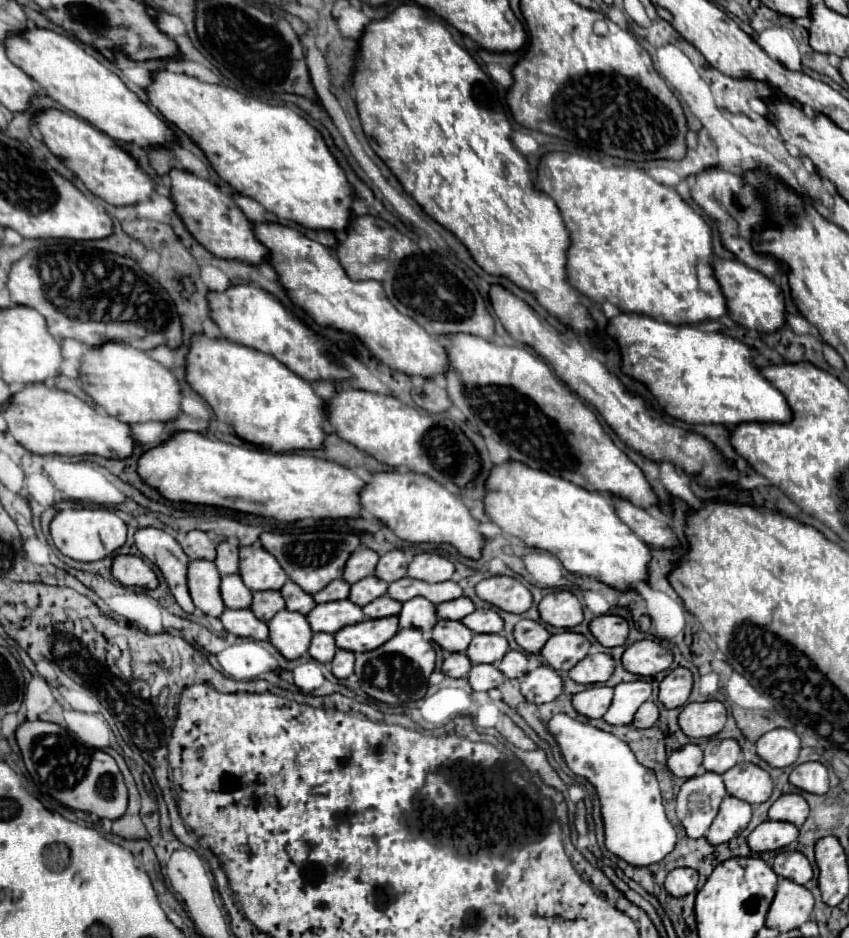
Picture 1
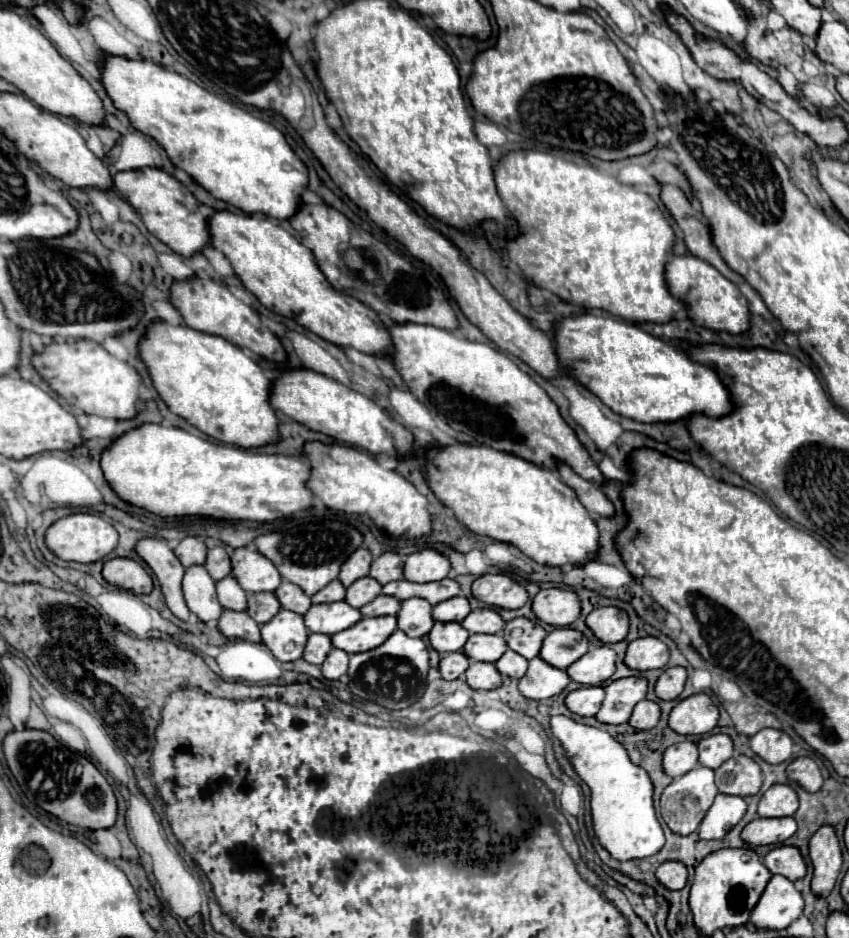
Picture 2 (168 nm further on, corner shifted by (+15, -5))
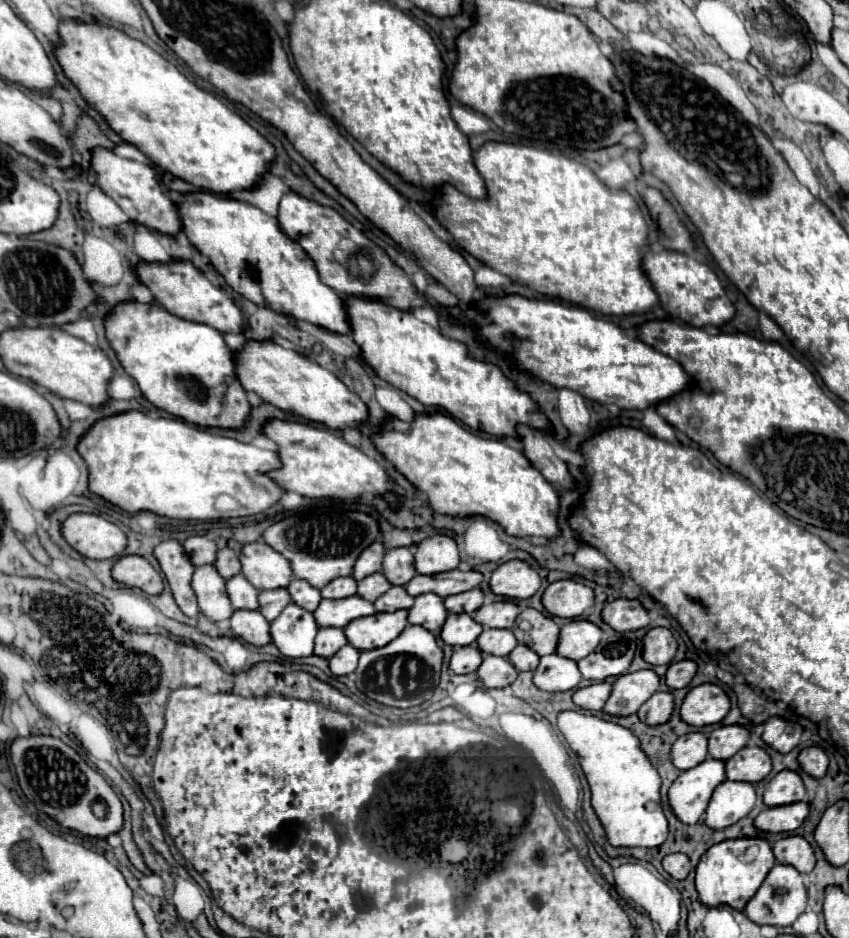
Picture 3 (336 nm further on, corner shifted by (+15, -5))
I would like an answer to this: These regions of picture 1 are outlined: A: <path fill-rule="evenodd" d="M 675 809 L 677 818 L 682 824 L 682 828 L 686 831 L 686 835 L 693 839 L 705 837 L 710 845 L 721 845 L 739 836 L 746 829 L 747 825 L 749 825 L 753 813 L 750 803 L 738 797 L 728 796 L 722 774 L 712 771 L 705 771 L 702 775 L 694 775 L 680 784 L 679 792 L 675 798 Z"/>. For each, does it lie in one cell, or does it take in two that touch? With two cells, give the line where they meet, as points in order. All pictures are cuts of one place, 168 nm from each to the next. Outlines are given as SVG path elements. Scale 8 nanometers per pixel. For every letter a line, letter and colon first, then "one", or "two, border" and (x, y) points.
A: two, border (727, 795), (720, 802), (717, 813), (704, 836)

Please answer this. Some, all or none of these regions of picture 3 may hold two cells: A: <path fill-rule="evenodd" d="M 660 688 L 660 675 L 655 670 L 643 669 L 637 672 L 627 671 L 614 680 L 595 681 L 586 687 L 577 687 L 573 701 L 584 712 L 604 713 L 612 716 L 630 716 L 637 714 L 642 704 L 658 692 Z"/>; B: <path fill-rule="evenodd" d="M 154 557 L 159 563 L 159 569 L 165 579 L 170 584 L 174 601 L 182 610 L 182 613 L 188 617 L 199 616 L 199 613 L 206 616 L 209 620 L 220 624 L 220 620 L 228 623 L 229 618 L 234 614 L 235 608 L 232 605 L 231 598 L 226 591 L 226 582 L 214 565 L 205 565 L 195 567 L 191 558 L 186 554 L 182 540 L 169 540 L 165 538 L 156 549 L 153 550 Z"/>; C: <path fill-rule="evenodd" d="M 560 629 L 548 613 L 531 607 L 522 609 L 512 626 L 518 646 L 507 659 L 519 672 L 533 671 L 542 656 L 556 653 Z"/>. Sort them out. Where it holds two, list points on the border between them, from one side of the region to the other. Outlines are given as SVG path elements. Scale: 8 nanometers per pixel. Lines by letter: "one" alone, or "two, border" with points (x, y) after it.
A: two, border (612, 680), (611, 691), (603, 704), (603, 709)
B: two, border (195, 567), (191, 575), (190, 584), (195, 593), (200, 612)
C: two, border (518, 643), (530, 646), (540, 657)

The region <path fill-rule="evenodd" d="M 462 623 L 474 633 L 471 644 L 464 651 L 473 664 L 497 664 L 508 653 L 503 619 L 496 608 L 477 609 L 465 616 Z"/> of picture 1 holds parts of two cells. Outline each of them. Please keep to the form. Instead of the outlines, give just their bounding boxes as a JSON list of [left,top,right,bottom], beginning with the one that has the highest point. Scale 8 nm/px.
[[462,607,504,634],[465,634,509,664]]

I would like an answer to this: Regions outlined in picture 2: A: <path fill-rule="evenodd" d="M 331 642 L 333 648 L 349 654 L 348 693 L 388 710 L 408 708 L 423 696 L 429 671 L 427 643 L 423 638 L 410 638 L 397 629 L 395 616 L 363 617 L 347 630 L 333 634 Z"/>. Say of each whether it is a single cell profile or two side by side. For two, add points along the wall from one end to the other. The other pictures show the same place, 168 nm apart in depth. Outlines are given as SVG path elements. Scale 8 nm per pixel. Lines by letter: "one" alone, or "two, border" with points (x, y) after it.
A: two, border (396, 629), (375, 647), (349, 655)

